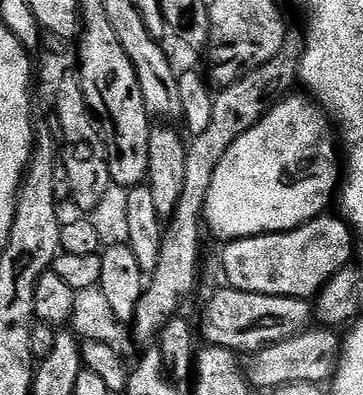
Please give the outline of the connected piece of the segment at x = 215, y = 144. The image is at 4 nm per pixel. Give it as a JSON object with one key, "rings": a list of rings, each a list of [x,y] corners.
{"rings":[[[290,30],[285,36],[285,47],[267,65],[259,65],[239,81],[220,88],[214,94],[211,122],[204,133],[192,136],[187,143],[187,170],[183,181],[183,193],[175,213],[168,216],[161,236],[159,265],[151,273],[150,281],[142,290],[137,308],[131,320],[133,335],[141,345],[149,345],[161,334],[169,319],[181,311],[181,302],[197,287],[197,273],[201,267],[201,231],[207,193],[211,193],[211,177],[219,169],[219,161],[227,149],[247,133],[269,109],[290,94],[289,87],[298,86],[301,73],[301,59],[305,55],[305,37],[300,30]]]}

